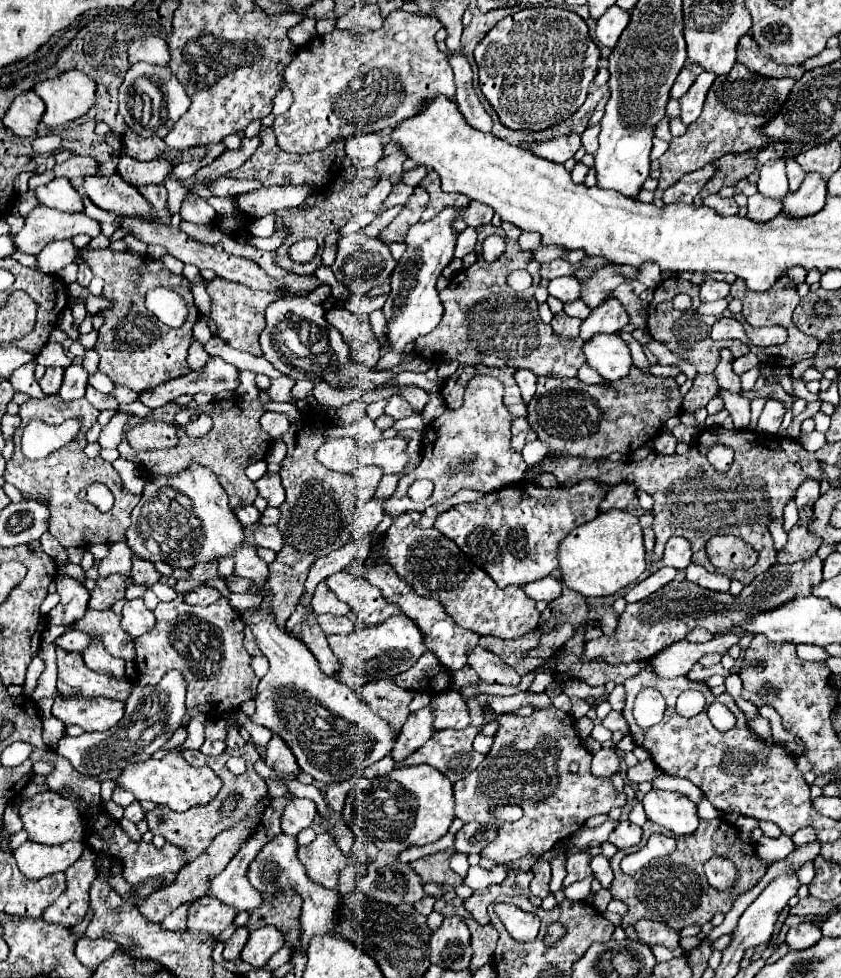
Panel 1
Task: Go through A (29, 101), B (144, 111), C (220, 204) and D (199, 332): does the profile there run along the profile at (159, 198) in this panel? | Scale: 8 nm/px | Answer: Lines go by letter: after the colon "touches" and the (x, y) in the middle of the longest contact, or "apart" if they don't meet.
A: apart
B: apart
C: apart
D: apart

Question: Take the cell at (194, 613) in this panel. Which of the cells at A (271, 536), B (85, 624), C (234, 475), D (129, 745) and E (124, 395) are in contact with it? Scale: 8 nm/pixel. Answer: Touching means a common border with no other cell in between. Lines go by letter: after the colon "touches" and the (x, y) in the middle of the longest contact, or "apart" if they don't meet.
A: apart
B: touches (134, 649)
C: apart
D: touches (160, 680)
E: apart

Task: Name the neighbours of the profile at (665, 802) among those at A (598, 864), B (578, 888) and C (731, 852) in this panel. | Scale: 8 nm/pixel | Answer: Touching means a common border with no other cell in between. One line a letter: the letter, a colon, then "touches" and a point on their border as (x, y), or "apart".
A: apart
B: apart
C: touches (687, 833)

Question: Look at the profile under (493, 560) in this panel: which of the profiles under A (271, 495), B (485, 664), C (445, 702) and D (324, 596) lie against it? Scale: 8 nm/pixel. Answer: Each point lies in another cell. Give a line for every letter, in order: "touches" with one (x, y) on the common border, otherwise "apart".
A: apart
B: apart
C: apart
D: apart

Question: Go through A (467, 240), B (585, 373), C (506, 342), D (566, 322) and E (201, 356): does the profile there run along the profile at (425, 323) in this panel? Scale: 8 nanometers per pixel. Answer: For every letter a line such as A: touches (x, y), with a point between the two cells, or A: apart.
A: touches (455, 245)
B: apart
C: touches (438, 322)
D: apart
E: apart

